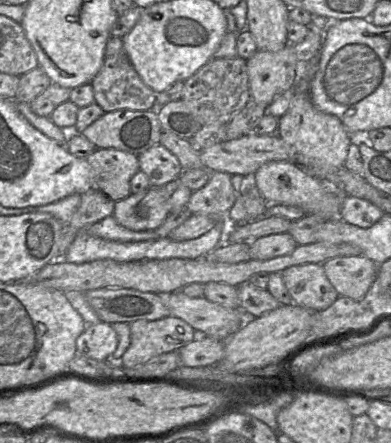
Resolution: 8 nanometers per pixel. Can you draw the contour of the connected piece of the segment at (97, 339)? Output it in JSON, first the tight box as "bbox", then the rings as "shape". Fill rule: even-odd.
{"bbox":[76,322,118,361],"shape":[[[106,322],[87,325],[76,339],[76,354],[98,361],[114,353],[118,346],[118,336],[112,325]]]}

